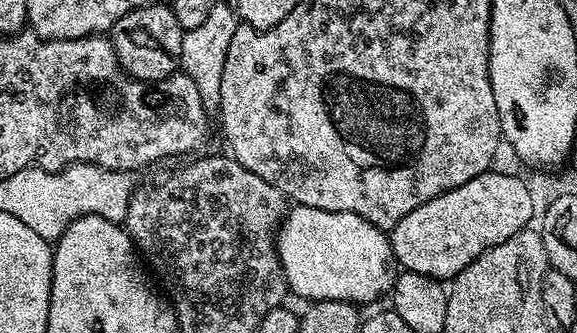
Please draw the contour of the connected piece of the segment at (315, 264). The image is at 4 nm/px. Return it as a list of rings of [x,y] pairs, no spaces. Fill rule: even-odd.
[[[291,205],[276,230],[276,249],[287,287],[305,300],[315,302],[374,302],[392,286],[392,242],[368,220],[352,212],[332,212],[311,206]]]

